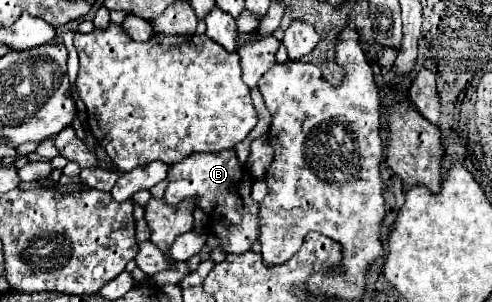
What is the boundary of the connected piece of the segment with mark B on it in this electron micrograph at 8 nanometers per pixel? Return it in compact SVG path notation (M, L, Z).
M236 151L220 153L196 153L168 171L168 187L164 191L164 201L178 207L184 199L196 199L196 207L202 209L208 219L208 247L222 249L224 253L242 255L250 251L260 237L260 205L252 199L252 175L238 161Z

